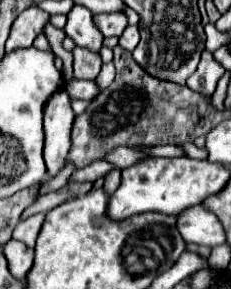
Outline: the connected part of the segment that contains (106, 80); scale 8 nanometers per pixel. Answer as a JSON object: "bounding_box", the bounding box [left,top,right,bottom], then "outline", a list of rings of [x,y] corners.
{"bounding_box":[97,62,115,90],"outline":[[[113,62],[103,64],[103,66],[101,66],[101,72],[99,72],[99,76],[97,76],[99,86],[105,90],[105,88],[113,82],[113,78],[115,78],[115,66],[113,66]]]}

